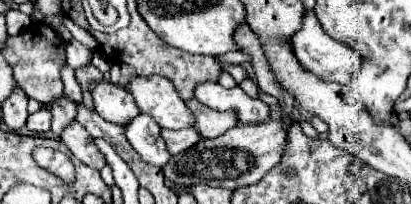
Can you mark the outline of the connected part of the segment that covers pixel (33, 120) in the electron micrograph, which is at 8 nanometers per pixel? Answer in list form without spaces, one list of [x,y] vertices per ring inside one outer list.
[[[40,108],[38,112],[34,112],[34,114],[28,116],[26,126],[32,132],[50,132],[50,122],[52,122],[50,110],[48,108]]]

